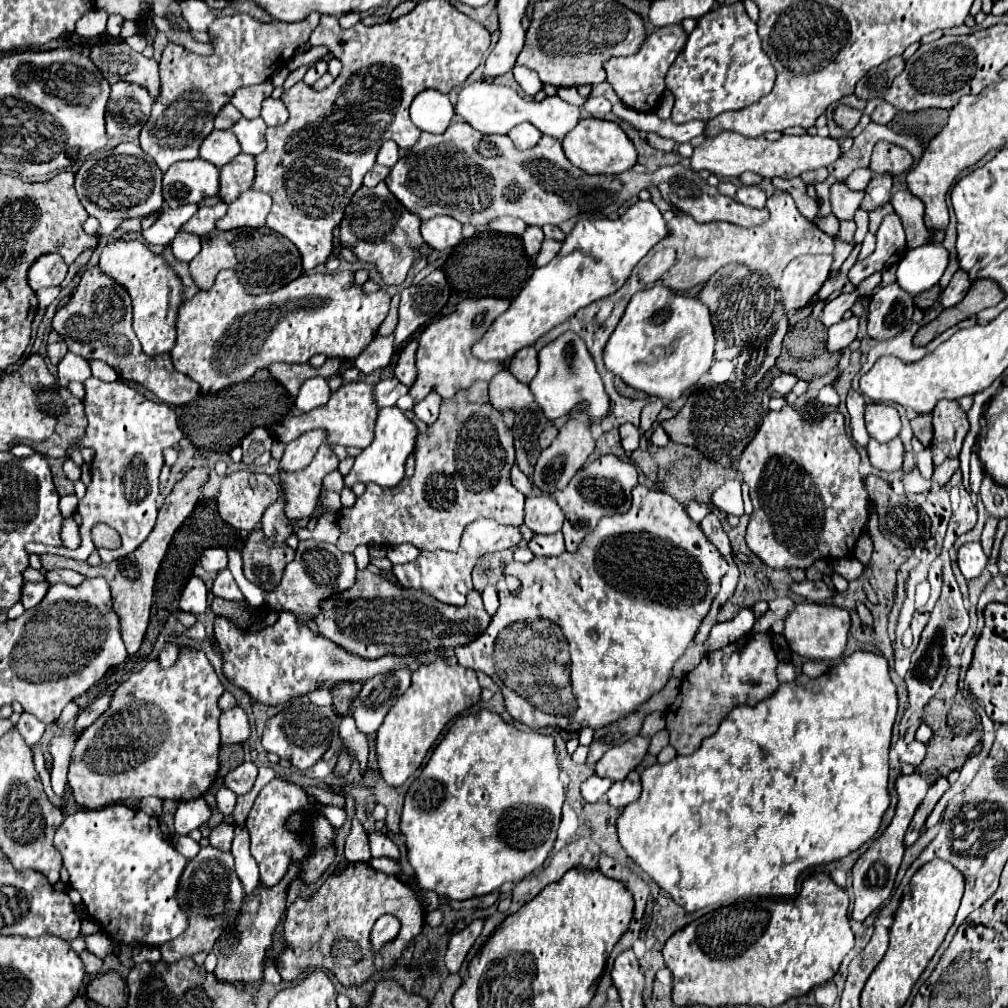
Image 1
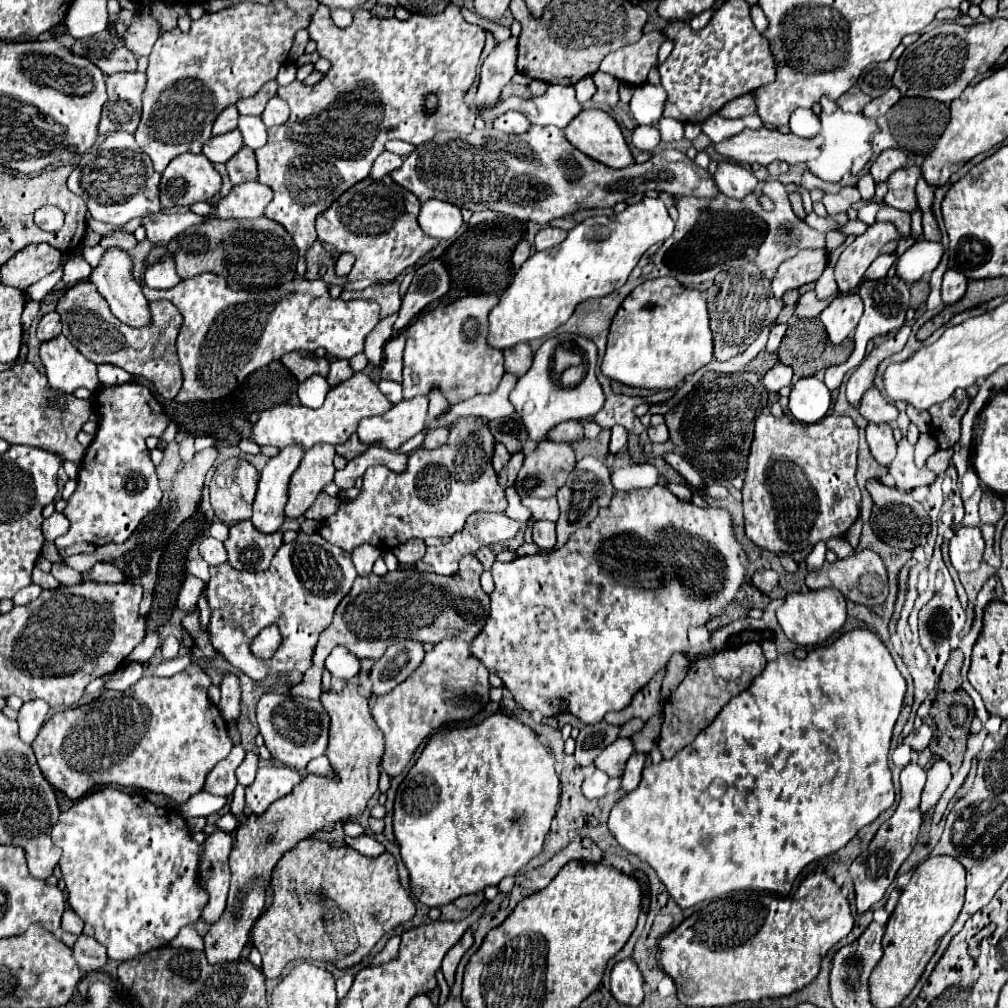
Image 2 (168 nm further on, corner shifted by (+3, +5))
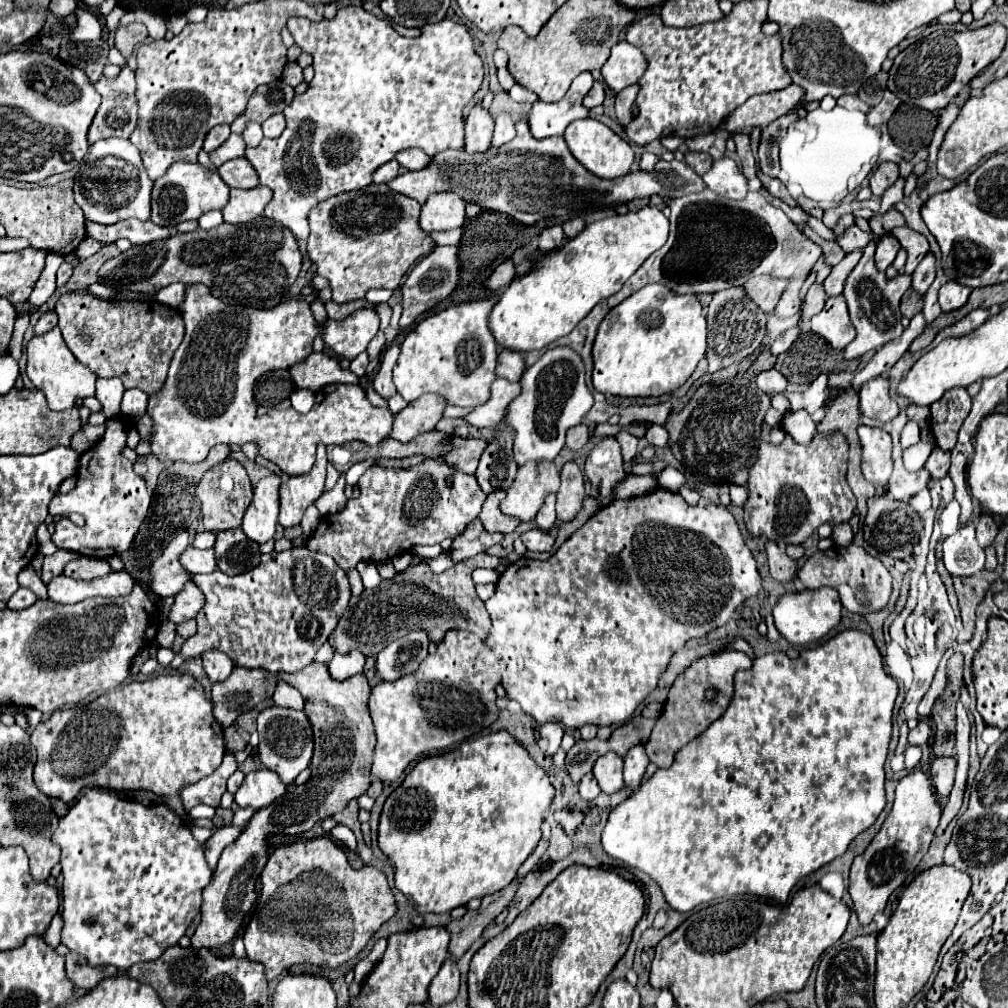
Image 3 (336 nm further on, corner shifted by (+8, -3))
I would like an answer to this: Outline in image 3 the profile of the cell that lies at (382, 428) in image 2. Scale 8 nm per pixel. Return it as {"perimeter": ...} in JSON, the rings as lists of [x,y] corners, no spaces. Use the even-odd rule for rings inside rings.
{"perimeter":[[[426,393],[424,397],[408,403],[406,409],[394,415],[392,439],[408,443],[422,433],[432,431],[436,423],[442,419],[446,405],[448,403],[440,395],[434,395],[434,393]]]}

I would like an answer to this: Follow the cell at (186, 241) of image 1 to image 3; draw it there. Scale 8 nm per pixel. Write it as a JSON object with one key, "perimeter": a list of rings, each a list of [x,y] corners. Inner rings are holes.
{"perimeter":[[[172,283],[168,287],[162,287],[156,293],[156,299],[170,307],[180,307],[180,303],[184,303],[184,291],[186,291],[184,283]]]}

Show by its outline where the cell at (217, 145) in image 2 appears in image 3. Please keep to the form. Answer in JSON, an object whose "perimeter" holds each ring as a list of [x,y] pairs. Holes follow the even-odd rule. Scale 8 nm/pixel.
{"perimeter":[[[232,133],[216,151],[210,153],[210,159],[216,167],[220,167],[222,163],[230,161],[230,159],[236,159],[236,157],[244,157],[244,151],[246,151],[246,143],[240,135]]]}

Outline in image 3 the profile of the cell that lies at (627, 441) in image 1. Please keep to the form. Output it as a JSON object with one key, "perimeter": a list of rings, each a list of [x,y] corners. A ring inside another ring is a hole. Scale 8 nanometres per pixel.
{"perimeter":[[[614,437],[602,439],[586,457],[584,463],[584,475],[592,483],[590,497],[596,499],[598,507],[610,505],[612,489],[626,477],[624,461],[620,455],[620,445]]]}

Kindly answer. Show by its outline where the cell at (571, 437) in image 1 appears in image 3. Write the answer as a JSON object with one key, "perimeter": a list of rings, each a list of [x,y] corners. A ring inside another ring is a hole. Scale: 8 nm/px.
{"perimeter":[[[542,461],[540,465],[526,463],[518,469],[512,487],[506,491],[508,495],[500,503],[500,511],[520,521],[532,521],[546,493],[556,493],[558,487],[560,473],[552,461]]]}

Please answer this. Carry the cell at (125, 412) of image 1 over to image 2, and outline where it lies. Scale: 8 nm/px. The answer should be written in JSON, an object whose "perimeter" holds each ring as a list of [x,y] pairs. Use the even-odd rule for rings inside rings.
{"perimeter":[[[141,383],[103,385],[93,393],[93,409],[99,415],[99,427],[93,443],[85,451],[77,491],[69,497],[69,505],[63,510],[71,521],[71,529],[67,535],[55,539],[57,549],[81,541],[93,545],[125,543],[143,517],[159,507],[163,497],[145,439],[161,437],[169,425],[169,417],[153,393]]]}

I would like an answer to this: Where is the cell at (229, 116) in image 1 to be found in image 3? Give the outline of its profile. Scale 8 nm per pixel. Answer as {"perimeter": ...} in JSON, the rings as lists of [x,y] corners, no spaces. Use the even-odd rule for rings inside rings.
{"perimeter":[[[218,125],[218,127],[214,127],[214,129],[206,135],[202,149],[204,149],[206,153],[214,151],[216,147],[220,147],[220,145],[228,139],[228,135],[230,135],[230,127],[228,127],[228,125]]]}

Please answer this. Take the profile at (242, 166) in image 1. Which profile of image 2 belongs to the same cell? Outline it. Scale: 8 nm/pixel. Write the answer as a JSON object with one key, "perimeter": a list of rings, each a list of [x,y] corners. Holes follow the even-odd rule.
{"perimeter":[[[243,147],[239,153],[235,153],[235,155],[227,161],[227,173],[229,173],[231,185],[255,181],[255,179],[257,179],[255,153],[253,153],[249,147]]]}

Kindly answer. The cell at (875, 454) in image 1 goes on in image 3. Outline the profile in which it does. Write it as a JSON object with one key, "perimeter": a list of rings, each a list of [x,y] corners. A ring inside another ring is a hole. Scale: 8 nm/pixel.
{"perimeter":[[[858,425],[858,437],[862,445],[860,469],[866,481],[874,485],[886,485],[892,475],[892,437],[882,427]]]}

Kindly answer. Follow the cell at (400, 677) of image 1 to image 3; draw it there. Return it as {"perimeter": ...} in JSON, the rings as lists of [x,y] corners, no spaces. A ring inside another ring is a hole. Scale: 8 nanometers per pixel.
{"perimeter":[[[412,631],[402,639],[392,641],[376,655],[376,675],[382,681],[394,681],[418,669],[420,661],[428,655],[428,633]]]}

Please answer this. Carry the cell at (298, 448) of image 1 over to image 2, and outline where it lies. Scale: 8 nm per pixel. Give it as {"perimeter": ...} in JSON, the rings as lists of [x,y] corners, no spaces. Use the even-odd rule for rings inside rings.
{"perimeter":[[[289,445],[289,449],[281,449],[279,455],[271,457],[271,461],[261,471],[257,497],[253,503],[251,523],[261,533],[275,533],[285,523],[285,503],[287,503],[287,487],[293,471],[301,463],[305,449],[297,449],[297,445]]]}

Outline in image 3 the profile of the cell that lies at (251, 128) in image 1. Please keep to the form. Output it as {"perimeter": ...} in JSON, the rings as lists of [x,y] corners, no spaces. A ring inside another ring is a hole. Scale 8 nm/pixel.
{"perimeter":[[[248,123],[248,127],[244,129],[244,141],[248,147],[256,147],[260,141],[262,141],[262,127],[258,123]]]}

